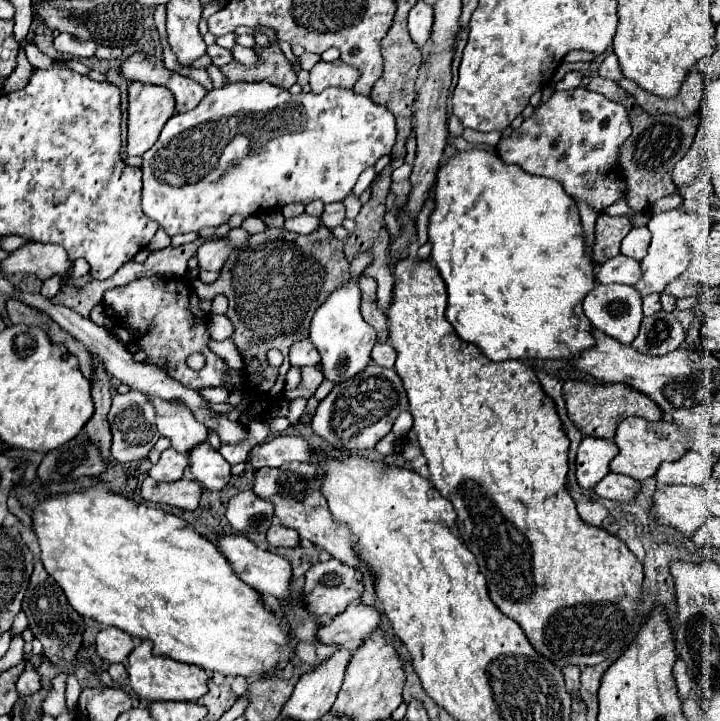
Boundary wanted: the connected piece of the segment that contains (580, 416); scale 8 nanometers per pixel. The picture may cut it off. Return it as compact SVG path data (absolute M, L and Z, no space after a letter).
M567 380L563 386L563 396L567 404L567 414L571 422L587 436L595 438L607 438L611 440L615 436L615 430L621 420L629 416L641 416L645 420L661 420L663 412L659 406L643 392L623 386L623 384L589 384L589 382L577 382Z

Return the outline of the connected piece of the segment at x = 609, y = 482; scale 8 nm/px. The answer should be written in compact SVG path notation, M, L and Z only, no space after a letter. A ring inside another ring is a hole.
M607 472L607 476L603 480L599 480L599 484L595 484L593 492L601 498L609 498L609 500L619 500L619 502L629 502L635 498L639 490L639 482L629 478L629 476L619 476L613 472Z

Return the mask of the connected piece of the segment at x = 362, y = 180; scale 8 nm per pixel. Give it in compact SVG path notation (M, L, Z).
M367 168L361 176L359 176L359 180L357 180L357 184L355 184L355 188L353 188L353 192L357 194L357 196L361 196L363 194L363 190L367 190L369 188L369 184L371 184L371 180L375 178L375 170L373 168Z

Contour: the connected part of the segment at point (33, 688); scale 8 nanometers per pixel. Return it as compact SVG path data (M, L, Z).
M23 660L23 662L25 662L25 668L23 668L21 676L15 680L15 686L17 686L19 694L29 696L41 688L41 682L39 682L39 674L37 674L35 666L29 660Z

